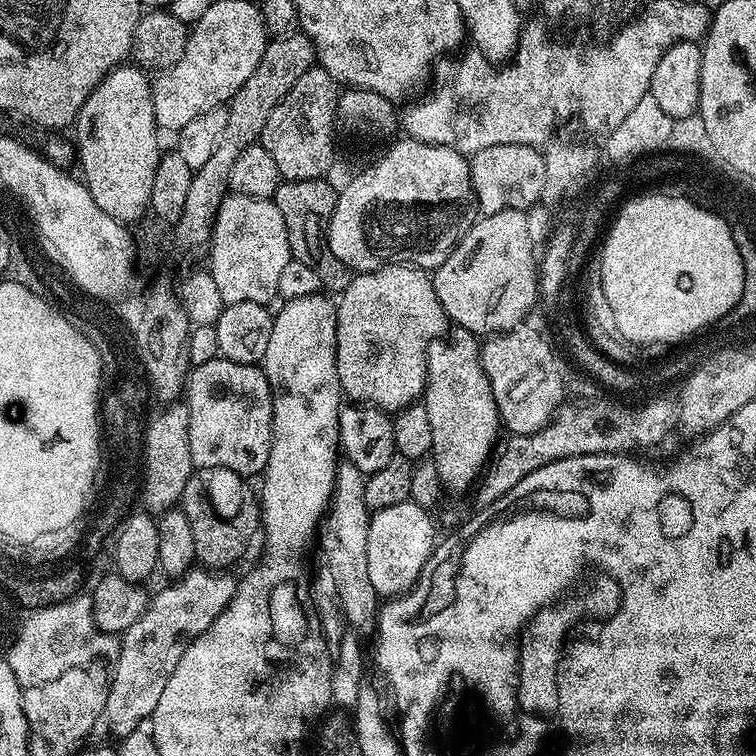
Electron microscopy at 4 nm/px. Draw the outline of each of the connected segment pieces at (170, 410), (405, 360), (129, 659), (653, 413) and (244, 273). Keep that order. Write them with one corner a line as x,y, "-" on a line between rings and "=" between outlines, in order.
172,402
153,418
143,429
142,443
142,494
143,507
149,513
159,514
175,508
184,499
186,482
194,474
190,458
190,418
188,406
184,402
=
385,264
383,268
376,268
373,272
361,272
353,275
350,286
346,286
339,293
336,306
336,365
338,366
338,382
340,391
349,401
381,408
384,412
395,414
410,404
417,403
424,395
424,387
428,381
428,347
434,341
441,339
449,331
448,315
442,310
442,302
438,302
438,294
434,294
431,275
423,268
410,264
=
193,566
149,599
142,618
119,637
118,651
114,656
116,672
114,668
106,706
94,729
97,737
122,738
151,717
158,706
158,698
162,698
162,690
166,690
166,682
170,682
170,674
174,674
174,666
178,666
178,658
182,658
189,642
210,630
214,618
218,618
234,598
238,580
232,574
228,570
=
584,400
581,404
564,402
557,409
548,424
542,426
536,433
505,435
492,449
492,455
482,473
482,479
475,485
476,500
480,506
487,506
501,500
526,474
534,474
534,470
542,470
542,466
550,466
555,460
565,460
571,456
589,456
590,454
628,454
632,448
648,448
656,444
671,428
678,424
678,408
675,403
668,400
648,400
645,404
636,404
631,408
628,404
611,404
608,400
=
246,194
225,196
218,206
208,254
208,271
216,281
225,304
258,302
269,305
277,297
283,267
292,258
282,210
278,210
275,199
263,200

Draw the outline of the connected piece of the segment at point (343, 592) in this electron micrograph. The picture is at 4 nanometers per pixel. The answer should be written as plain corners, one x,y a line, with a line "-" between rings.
341,463
336,470
336,481
332,491
332,501
320,521
318,541
324,551
323,567
334,578
338,590
340,609
344,611
345,621
356,628
371,629
376,623
378,597
374,585
370,582
370,573
366,563
366,538
368,537
368,517
370,509
366,506
365,476
358,466

